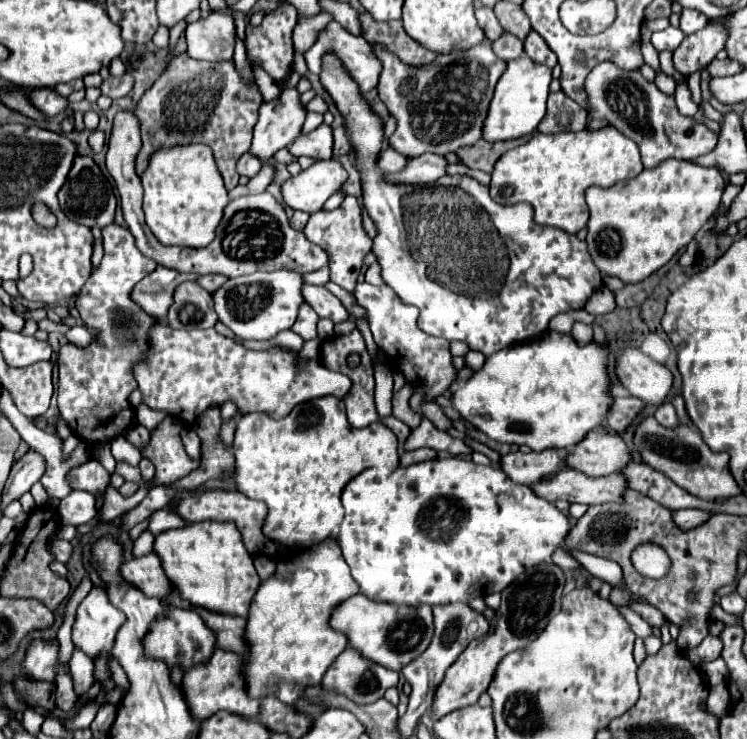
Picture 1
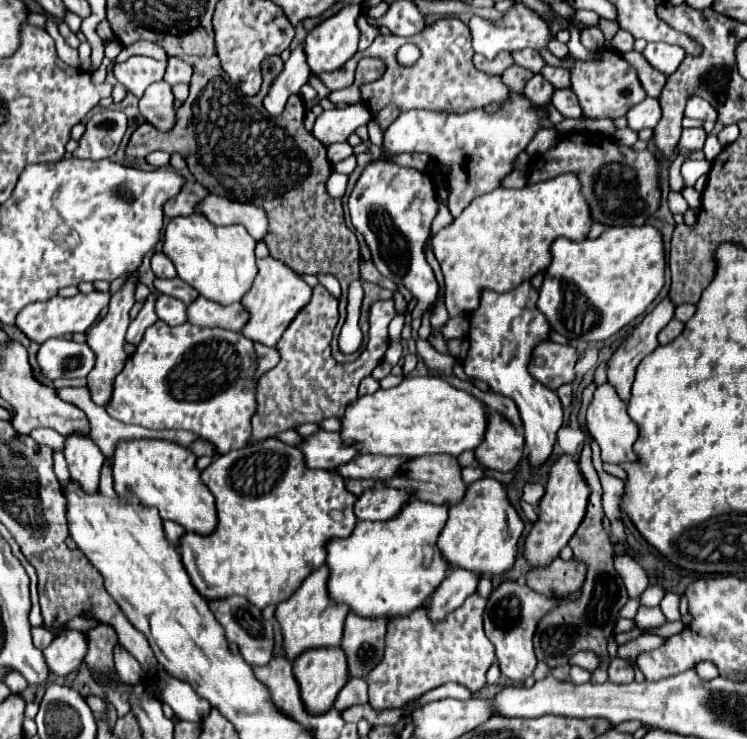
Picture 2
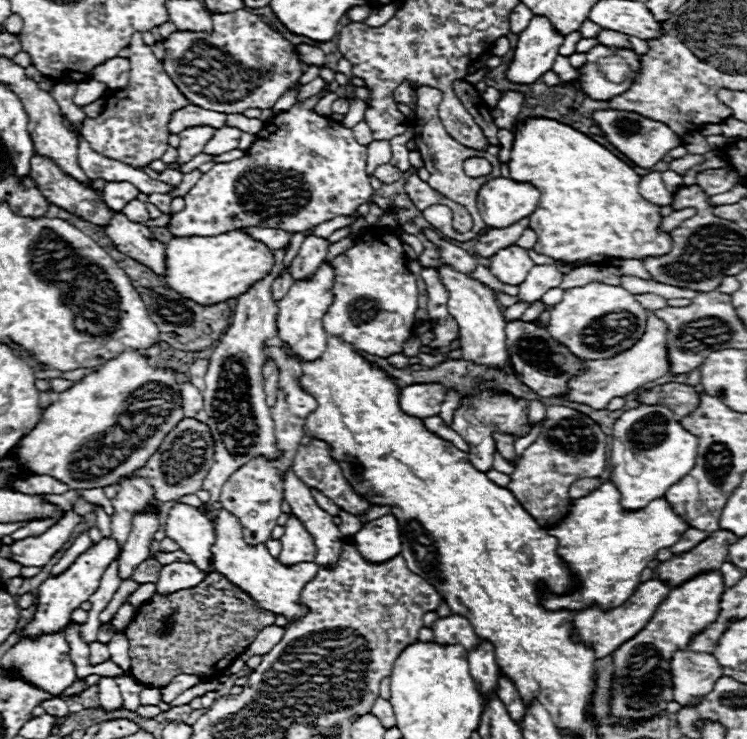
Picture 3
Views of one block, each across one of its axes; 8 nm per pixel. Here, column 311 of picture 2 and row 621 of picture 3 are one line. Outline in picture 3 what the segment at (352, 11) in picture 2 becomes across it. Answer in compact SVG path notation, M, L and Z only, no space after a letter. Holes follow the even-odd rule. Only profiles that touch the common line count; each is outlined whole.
M108 536L102 538L100 542L92 544L84 554L80 554L68 570L64 570L58 576L50 576L36 594L36 614L34 620L26 626L24 636L38 636L38 634L46 634L46 632L58 632L62 626L66 626L70 622L70 612L74 608L80 608L82 602L86 602L100 584L100 578L104 574L104 570L110 566L110 562L114 562L120 554L120 546L116 542L116 538Z

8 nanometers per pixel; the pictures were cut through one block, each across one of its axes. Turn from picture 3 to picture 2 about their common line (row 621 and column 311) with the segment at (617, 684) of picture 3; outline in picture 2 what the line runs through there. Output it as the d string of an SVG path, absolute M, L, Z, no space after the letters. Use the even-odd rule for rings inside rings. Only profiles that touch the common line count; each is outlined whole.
M330 648L330 650L308 650L306 654L298 656L294 662L294 678L300 686L300 698L304 702L304 708L308 714L322 714L332 708L336 694L346 684L346 656L342 654L342 648Z

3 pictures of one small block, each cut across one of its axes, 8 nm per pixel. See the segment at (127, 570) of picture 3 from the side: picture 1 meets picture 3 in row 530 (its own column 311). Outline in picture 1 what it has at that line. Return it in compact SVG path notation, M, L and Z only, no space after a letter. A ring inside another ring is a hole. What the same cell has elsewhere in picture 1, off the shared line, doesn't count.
M328 124L318 126L316 130L308 134L300 134L288 150L298 158L298 156L314 156L320 160L332 158L332 128Z

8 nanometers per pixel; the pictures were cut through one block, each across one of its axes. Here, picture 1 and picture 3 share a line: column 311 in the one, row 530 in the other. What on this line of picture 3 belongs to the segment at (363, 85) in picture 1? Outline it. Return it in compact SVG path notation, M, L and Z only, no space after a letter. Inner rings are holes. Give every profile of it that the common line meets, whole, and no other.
M68 512L60 524L52 526L42 536L30 536L24 540L16 540L10 546L10 560L18 562L20 566L46 566L50 558L62 548L62 544L70 538L72 528L78 524L78 514Z

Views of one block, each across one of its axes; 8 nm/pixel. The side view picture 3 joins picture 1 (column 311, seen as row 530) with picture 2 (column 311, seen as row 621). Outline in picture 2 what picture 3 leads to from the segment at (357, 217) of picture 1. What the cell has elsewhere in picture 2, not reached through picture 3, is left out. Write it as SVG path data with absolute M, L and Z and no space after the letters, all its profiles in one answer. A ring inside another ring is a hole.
M272 256L256 260L256 266L258 266L258 276L254 278L250 292L242 298L242 304L250 312L250 320L242 328L242 334L246 334L246 338L250 338L252 342L276 346L284 330L298 316L298 310L302 310L310 302L312 288L302 280L298 272L294 272L288 264L278 262Z

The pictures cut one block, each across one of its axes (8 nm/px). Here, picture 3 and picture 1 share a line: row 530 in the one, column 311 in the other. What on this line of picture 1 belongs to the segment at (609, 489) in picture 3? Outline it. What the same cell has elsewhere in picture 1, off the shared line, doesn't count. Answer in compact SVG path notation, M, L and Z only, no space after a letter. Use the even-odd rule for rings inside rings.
M330 534L320 544L300 552L296 556L302 558L300 564L294 562L278 568L292 570L292 582L282 582L276 576L260 582L246 624L250 654L246 658L244 674L250 696L262 698L274 692L282 702L294 704L306 686L322 682L322 676L332 662L348 648L346 634L340 634L330 626L330 616L340 602L358 594L360 588L350 576L350 568L334 538L336 534Z

